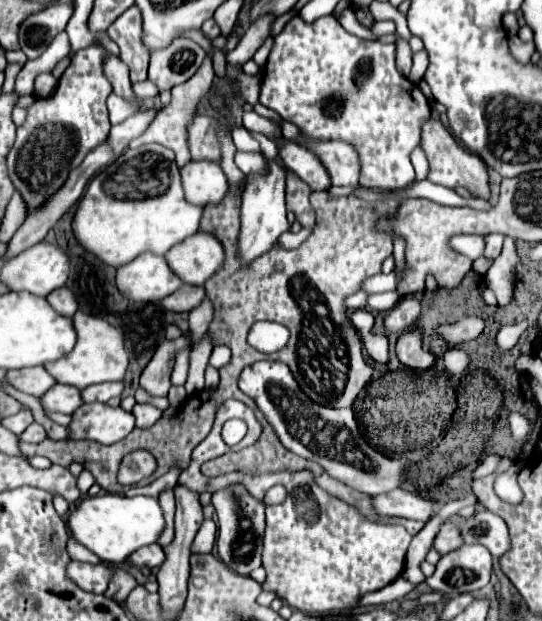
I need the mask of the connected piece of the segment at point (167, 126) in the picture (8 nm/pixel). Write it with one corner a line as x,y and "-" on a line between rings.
206,54
202,66
198,68
198,72
184,84
178,84
172,88
172,104
162,108
158,112
158,116
154,118
154,122
150,124
150,128
136,140
130,142
130,148
138,148
140,144
148,144
148,142
156,142
162,144
166,148
170,148
176,154
176,164
182,168
188,160
190,160
190,150
188,150
188,122
192,122
194,114
196,114
196,106
198,102
210,92
212,82
214,82
214,66
212,66
212,56

